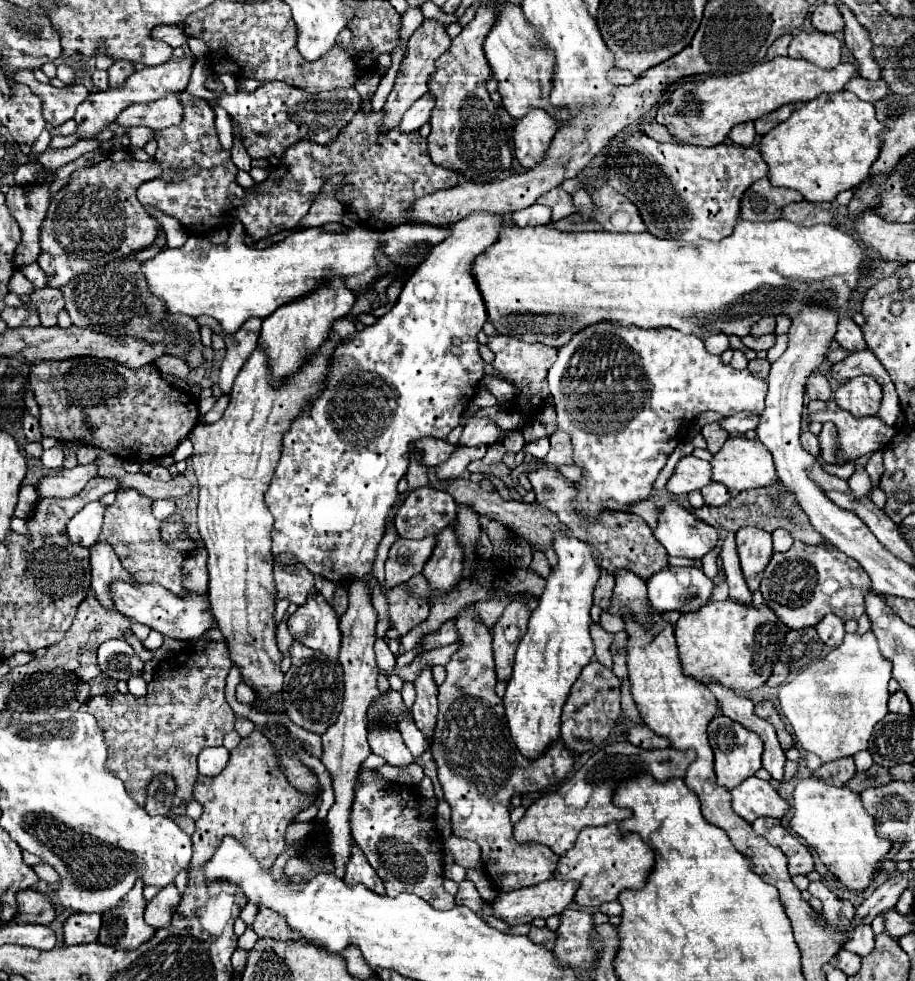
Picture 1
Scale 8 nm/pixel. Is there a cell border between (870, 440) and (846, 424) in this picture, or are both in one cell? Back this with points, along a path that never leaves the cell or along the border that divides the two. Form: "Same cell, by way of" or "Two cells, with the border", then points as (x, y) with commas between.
Same cell, by way of (856, 440)

